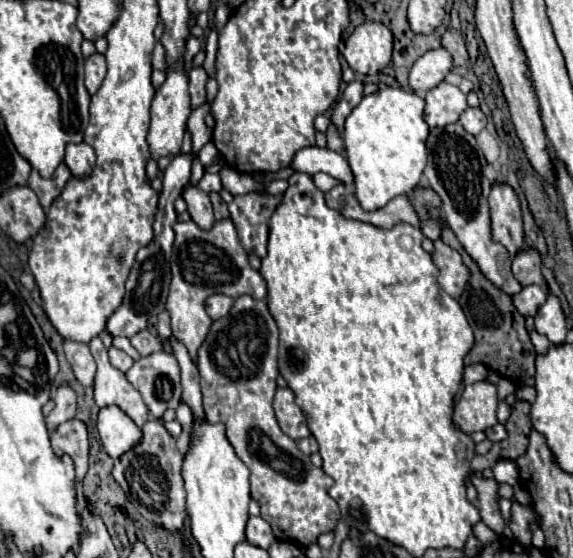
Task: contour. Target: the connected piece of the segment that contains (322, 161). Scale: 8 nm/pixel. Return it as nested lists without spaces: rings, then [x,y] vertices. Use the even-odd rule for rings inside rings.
[[[310,146],[310,148],[302,148],[296,152],[294,160],[290,162],[290,168],[294,172],[304,172],[314,176],[316,172],[326,172],[332,178],[340,180],[342,184],[354,184],[354,176],[352,170],[348,166],[348,160],[328,148],[318,148],[318,146]]]

